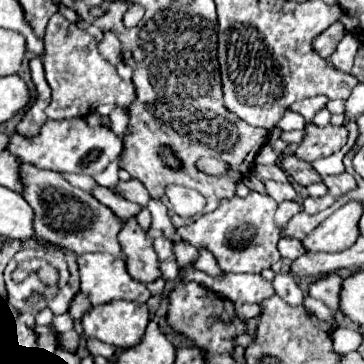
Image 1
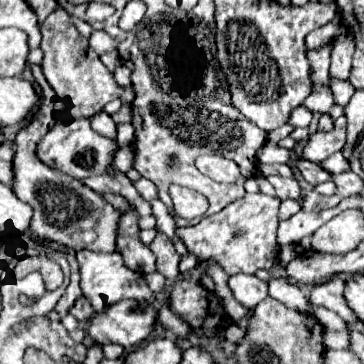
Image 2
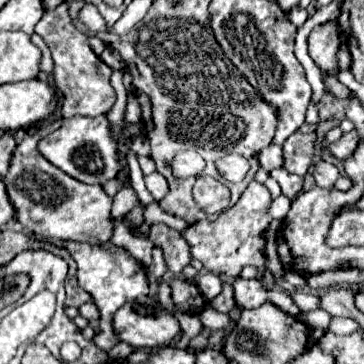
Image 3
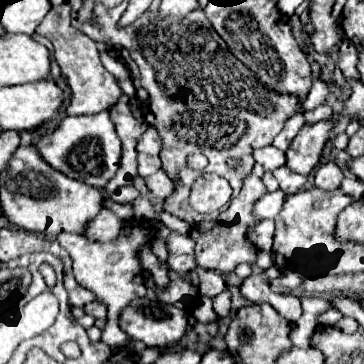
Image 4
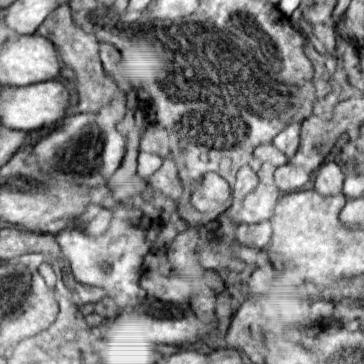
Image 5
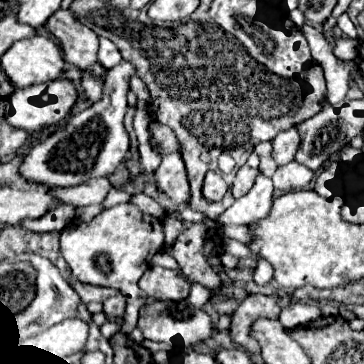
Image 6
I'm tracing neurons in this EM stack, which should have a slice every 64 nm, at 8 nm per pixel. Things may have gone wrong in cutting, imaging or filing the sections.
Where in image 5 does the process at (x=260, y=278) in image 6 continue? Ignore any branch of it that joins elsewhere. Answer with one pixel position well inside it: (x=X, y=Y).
(x=264, y=280)

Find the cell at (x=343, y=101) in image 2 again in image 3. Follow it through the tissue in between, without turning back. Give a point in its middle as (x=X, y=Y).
(x=357, y=114)

